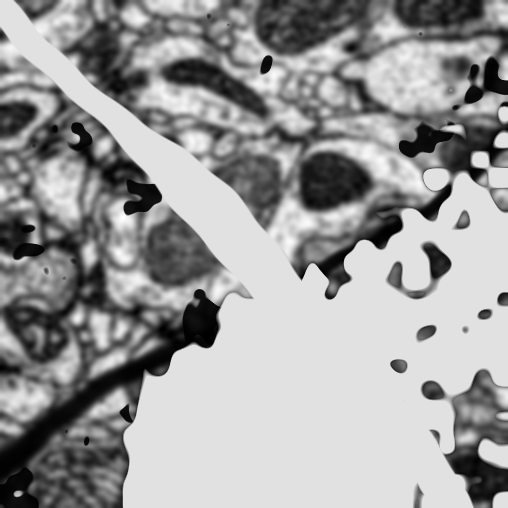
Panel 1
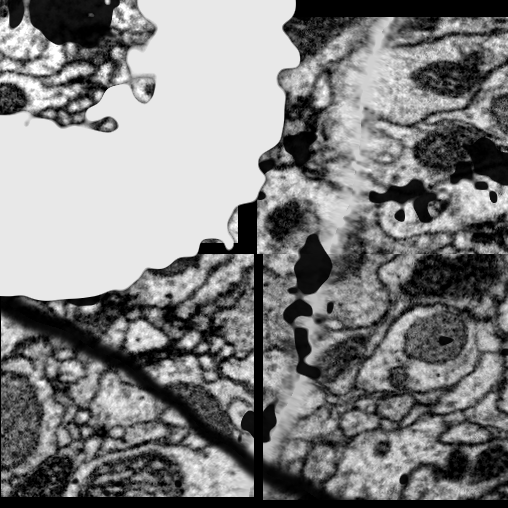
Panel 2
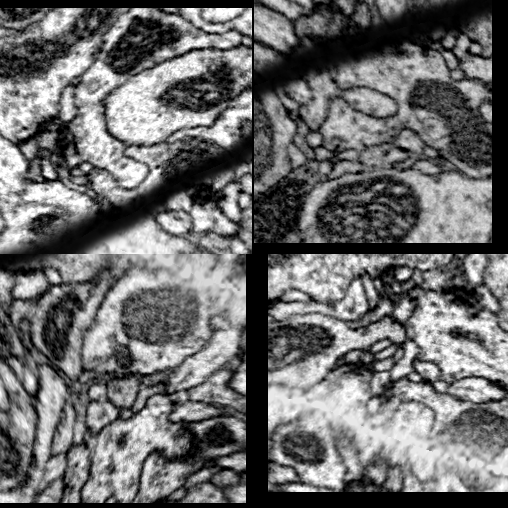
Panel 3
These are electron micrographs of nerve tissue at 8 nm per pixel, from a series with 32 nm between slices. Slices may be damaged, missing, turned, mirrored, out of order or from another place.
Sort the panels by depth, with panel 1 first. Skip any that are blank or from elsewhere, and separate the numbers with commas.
1, 2, 3

